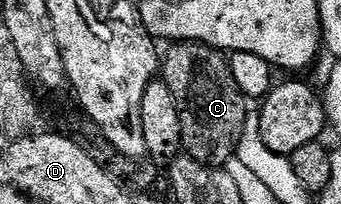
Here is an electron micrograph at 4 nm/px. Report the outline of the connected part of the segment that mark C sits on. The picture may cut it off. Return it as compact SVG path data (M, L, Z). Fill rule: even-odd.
M175 42L168 48L170 50L167 52L165 50L163 54L163 80L167 88L171 88L171 96L177 105L184 153L208 168L224 167L225 162L238 153L237 145L245 134L245 105L247 105L244 92L239 88L239 84L235 84L235 76L231 76L226 51L205 46L202 42Z

